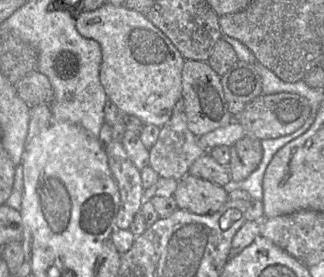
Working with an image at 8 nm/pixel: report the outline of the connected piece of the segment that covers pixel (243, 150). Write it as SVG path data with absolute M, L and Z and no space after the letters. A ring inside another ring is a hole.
M245 136L230 146L231 183L246 179L260 164L262 154L261 141L254 137Z

